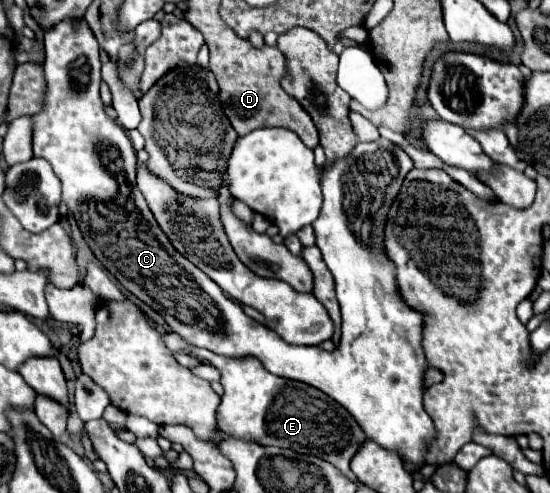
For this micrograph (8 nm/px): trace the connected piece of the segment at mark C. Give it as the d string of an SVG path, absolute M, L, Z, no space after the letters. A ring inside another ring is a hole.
M63 19L63 23L59 23L51 33L45 33L45 77L45 107L41 113L33 115L33 155L51 163L55 175L63 183L63 201L75 215L87 245L105 265L105 269L111 271L115 279L137 299L153 307L169 323L169 327L189 343L227 357L253 355L273 375L303 381L321 389L357 419L369 439L421 469L435 439L433 421L423 407L425 371L429 367L421 345L423 313L407 307L403 297L399 297L395 263L387 259L387 251L383 249L387 211L391 209L405 175L413 169L413 161L407 157L407 153L387 139L379 139L375 143L357 143L349 157L325 167L321 173L323 207L319 217L313 221L313 229L317 247L321 249L323 259L337 283L337 299L343 313L343 339L335 351L325 351L319 345L289 345L275 331L269 331L269 327L247 317L243 307L229 299L211 277L175 251L159 223L155 223L143 193L137 189L135 149L127 133L103 111L103 101L99 97L99 45L95 35L91 35L91 27L87 27L83 19L79 19L79 23Z

